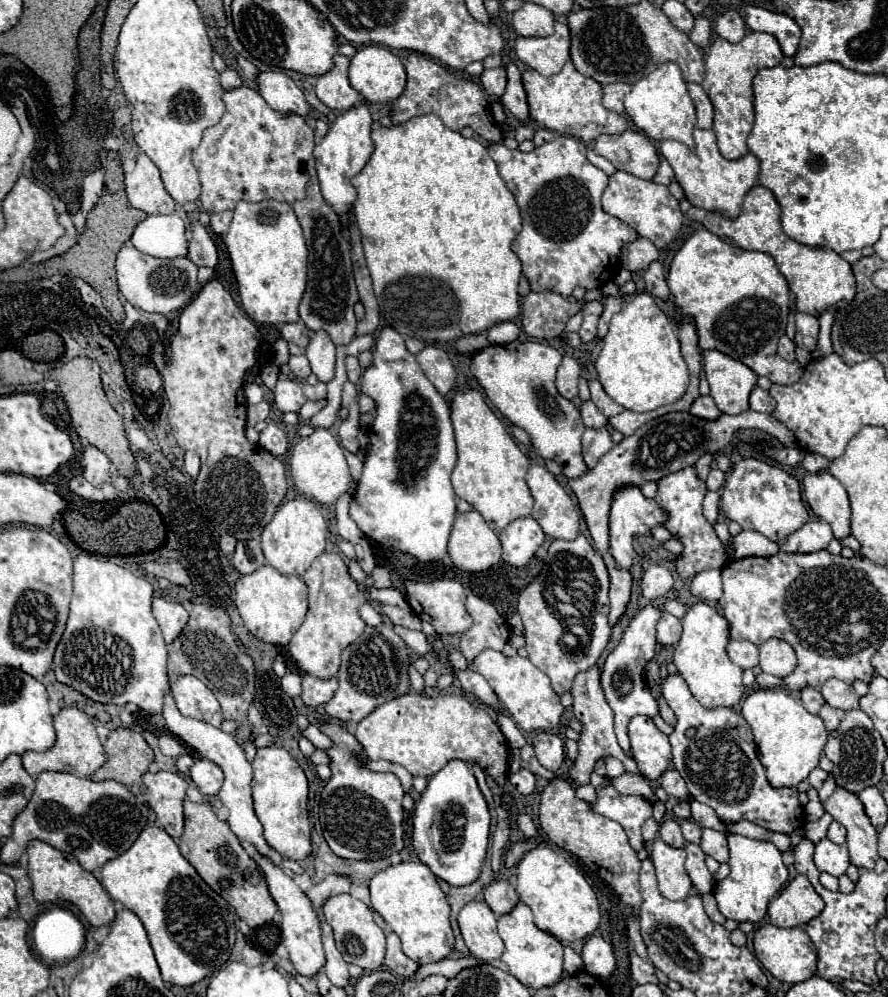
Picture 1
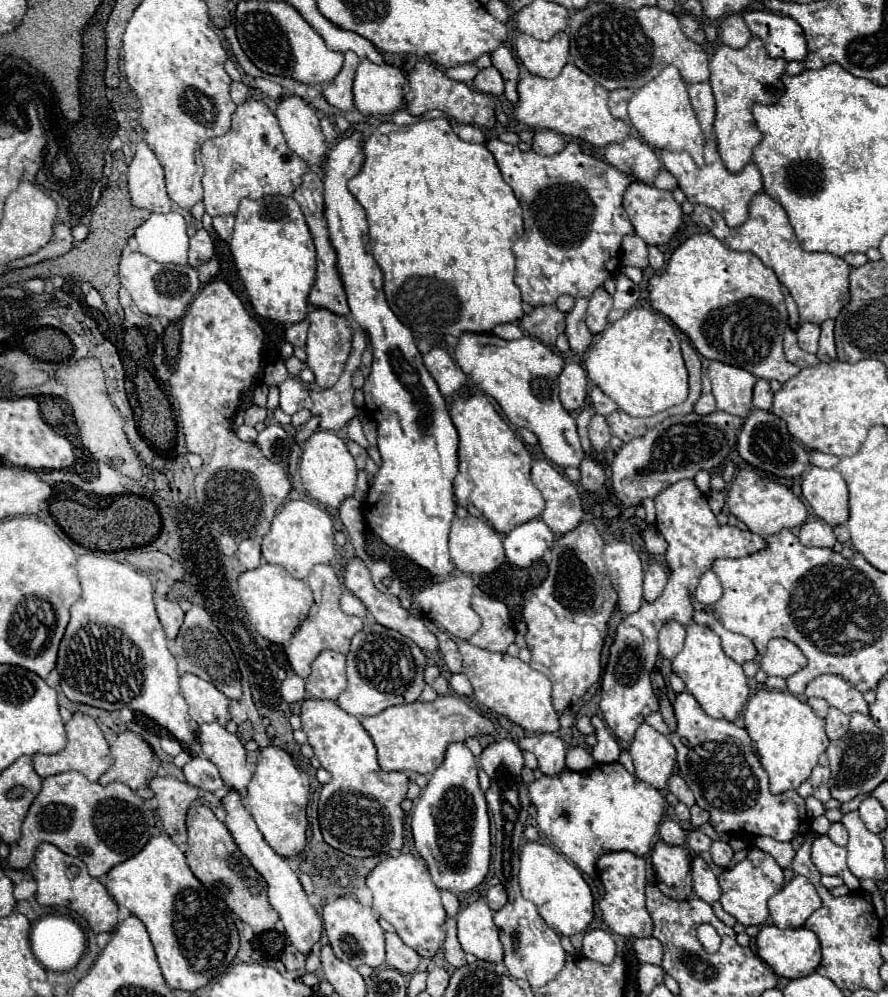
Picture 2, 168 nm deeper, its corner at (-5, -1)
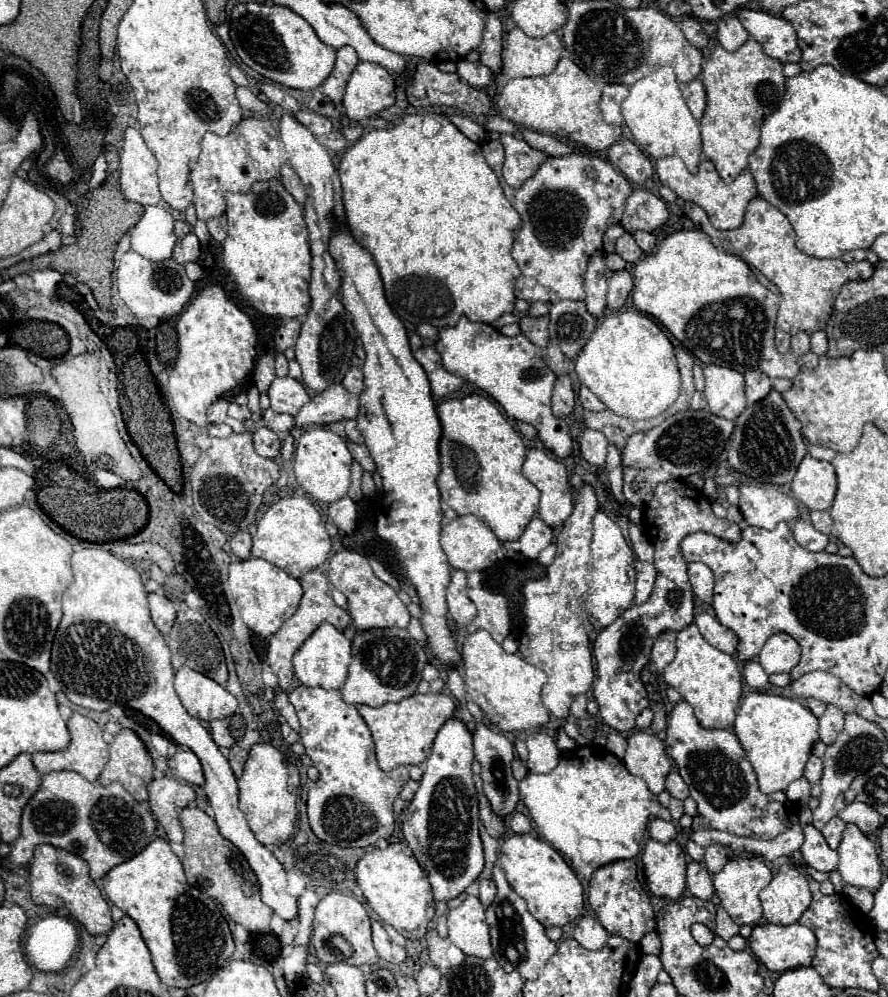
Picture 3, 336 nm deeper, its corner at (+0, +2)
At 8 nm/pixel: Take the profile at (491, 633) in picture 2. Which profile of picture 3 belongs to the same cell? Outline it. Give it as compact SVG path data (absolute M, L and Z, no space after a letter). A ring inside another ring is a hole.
M483 587L468 589L468 597L478 607L478 615L468 625L468 631L474 633L478 629L484 629L498 643L502 643L510 633L510 613L506 597Z

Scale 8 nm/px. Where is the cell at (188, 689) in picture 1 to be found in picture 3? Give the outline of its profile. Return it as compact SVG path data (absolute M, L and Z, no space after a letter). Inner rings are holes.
M180 667L176 671L174 687L186 711L202 721L224 719L238 709L238 701L232 693L190 667Z

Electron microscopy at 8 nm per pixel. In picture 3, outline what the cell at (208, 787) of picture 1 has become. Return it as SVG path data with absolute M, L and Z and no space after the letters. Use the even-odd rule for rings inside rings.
M180 745L176 755L168 757L168 765L176 773L176 777L180 777L192 785L204 785L204 771L202 771L200 759L188 747Z

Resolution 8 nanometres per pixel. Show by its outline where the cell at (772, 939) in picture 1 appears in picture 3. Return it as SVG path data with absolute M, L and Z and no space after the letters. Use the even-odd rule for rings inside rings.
M758 923L754 925L748 945L770 971L780 973L810 965L816 953L816 937L812 929L800 923Z

